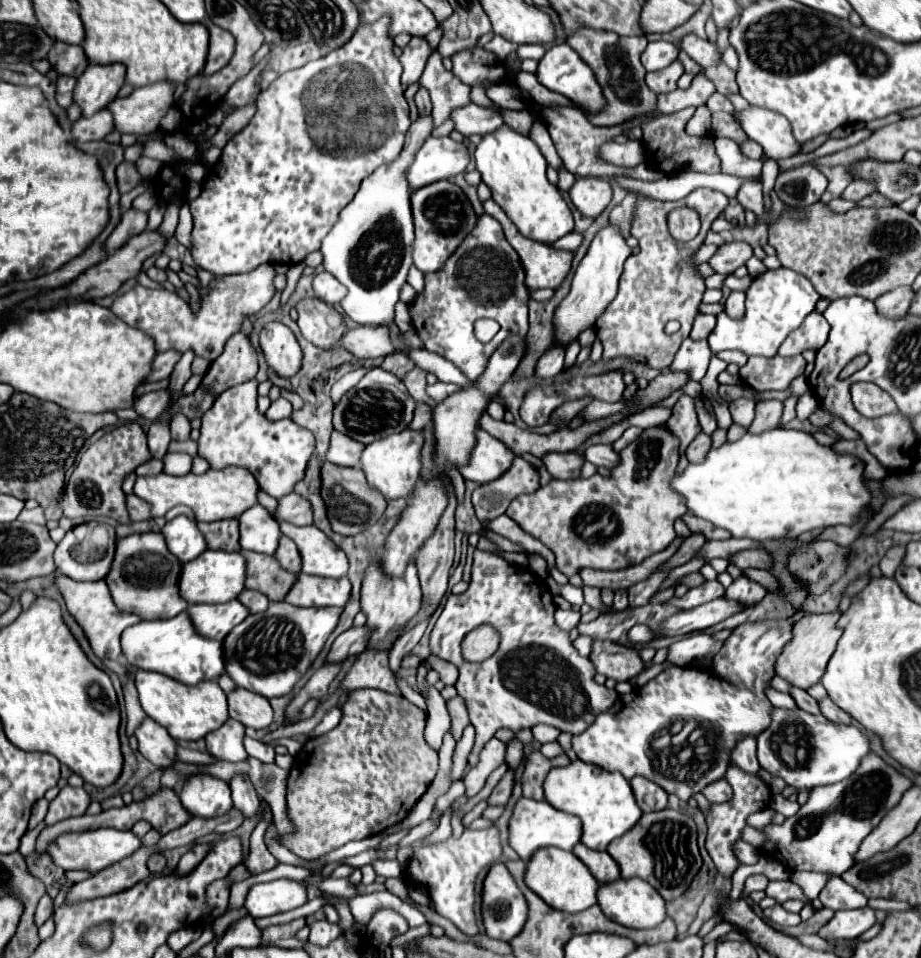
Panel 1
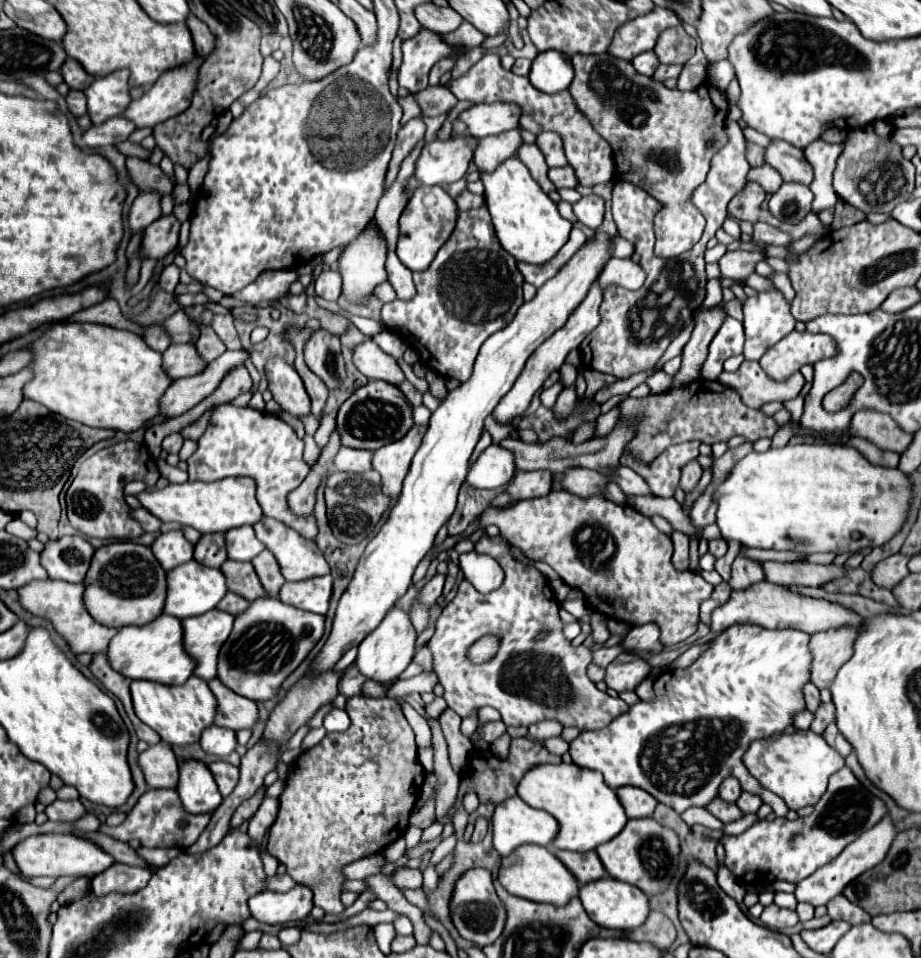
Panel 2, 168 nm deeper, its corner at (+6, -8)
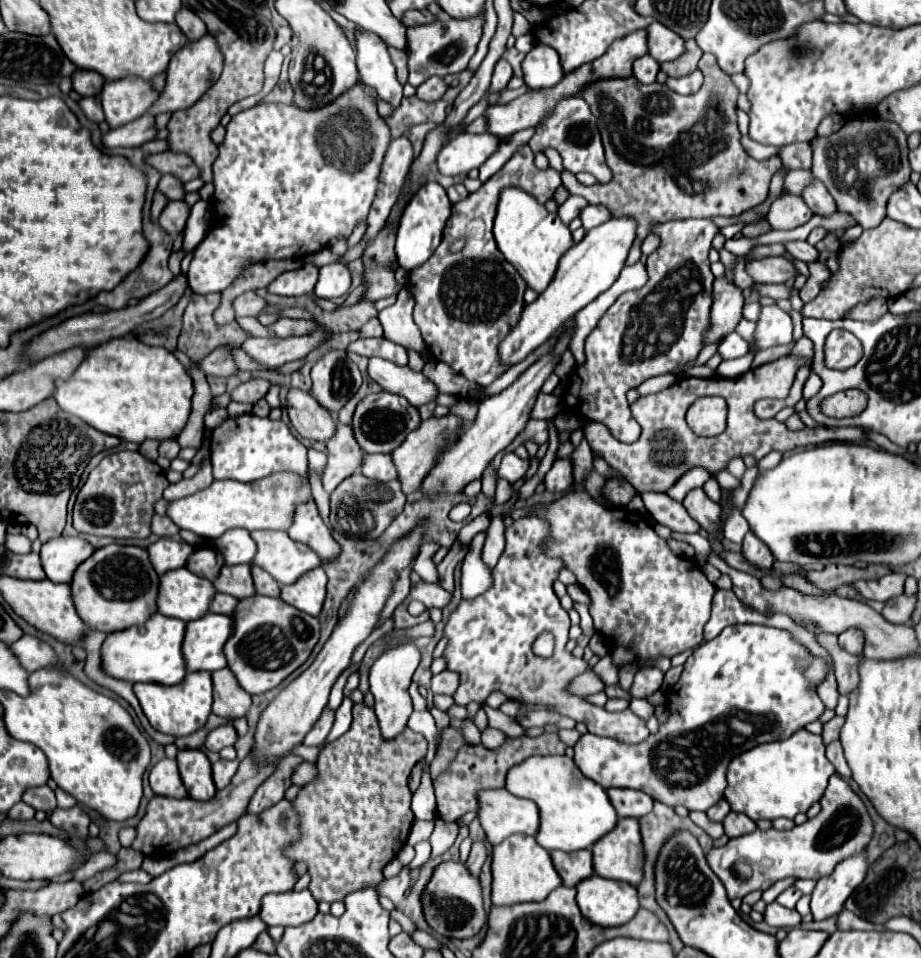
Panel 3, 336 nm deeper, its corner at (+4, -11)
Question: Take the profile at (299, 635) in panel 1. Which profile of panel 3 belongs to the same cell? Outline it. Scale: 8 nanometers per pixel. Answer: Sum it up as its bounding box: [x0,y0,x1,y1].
[224,595,320,695]

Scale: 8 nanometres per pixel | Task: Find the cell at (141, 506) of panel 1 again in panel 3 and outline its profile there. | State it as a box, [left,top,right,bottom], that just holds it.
[152,515,180,537]

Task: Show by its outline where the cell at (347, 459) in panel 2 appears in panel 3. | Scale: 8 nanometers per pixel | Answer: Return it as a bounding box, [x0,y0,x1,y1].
[360,455,396,483]

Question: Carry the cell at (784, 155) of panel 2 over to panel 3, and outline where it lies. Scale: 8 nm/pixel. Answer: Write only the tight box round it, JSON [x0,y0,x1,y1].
[802,179,838,217]

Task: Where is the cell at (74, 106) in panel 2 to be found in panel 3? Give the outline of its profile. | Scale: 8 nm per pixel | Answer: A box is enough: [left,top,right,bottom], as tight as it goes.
[80,97,104,123]

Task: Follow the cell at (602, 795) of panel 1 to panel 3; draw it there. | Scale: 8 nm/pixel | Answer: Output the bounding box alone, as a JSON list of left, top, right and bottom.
[504,755,618,851]

